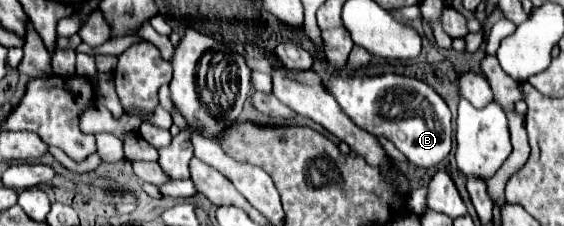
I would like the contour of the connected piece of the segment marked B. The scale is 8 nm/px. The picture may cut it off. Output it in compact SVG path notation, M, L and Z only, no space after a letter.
M385 73L381 77L333 77L329 81L329 85L325 85L325 87L327 87L327 91L331 91L335 95L335 99L339 101L343 111L351 117L351 121L357 127L363 127L371 135L387 137L389 141L395 143L395 147L401 153L405 153L405 157L411 163L415 163L419 167L433 167L449 155L451 143L453 143L451 141L451 111L449 111L447 103L443 101L443 97L425 81L421 81L417 77Z

